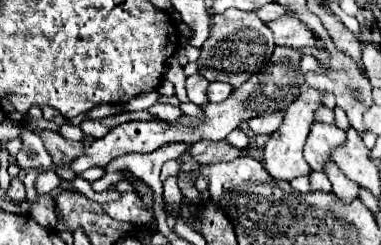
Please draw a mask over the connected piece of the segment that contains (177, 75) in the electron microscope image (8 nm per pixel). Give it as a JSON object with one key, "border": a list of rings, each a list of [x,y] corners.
{"border":[[[171,56],[171,58],[167,60],[167,64],[165,64],[165,78],[167,78],[169,82],[173,82],[173,86],[175,86],[175,96],[177,96],[181,102],[187,102],[187,100],[189,100],[187,94],[185,94],[185,80],[187,80],[187,76],[183,74],[183,66],[179,64],[177,56]]]}

